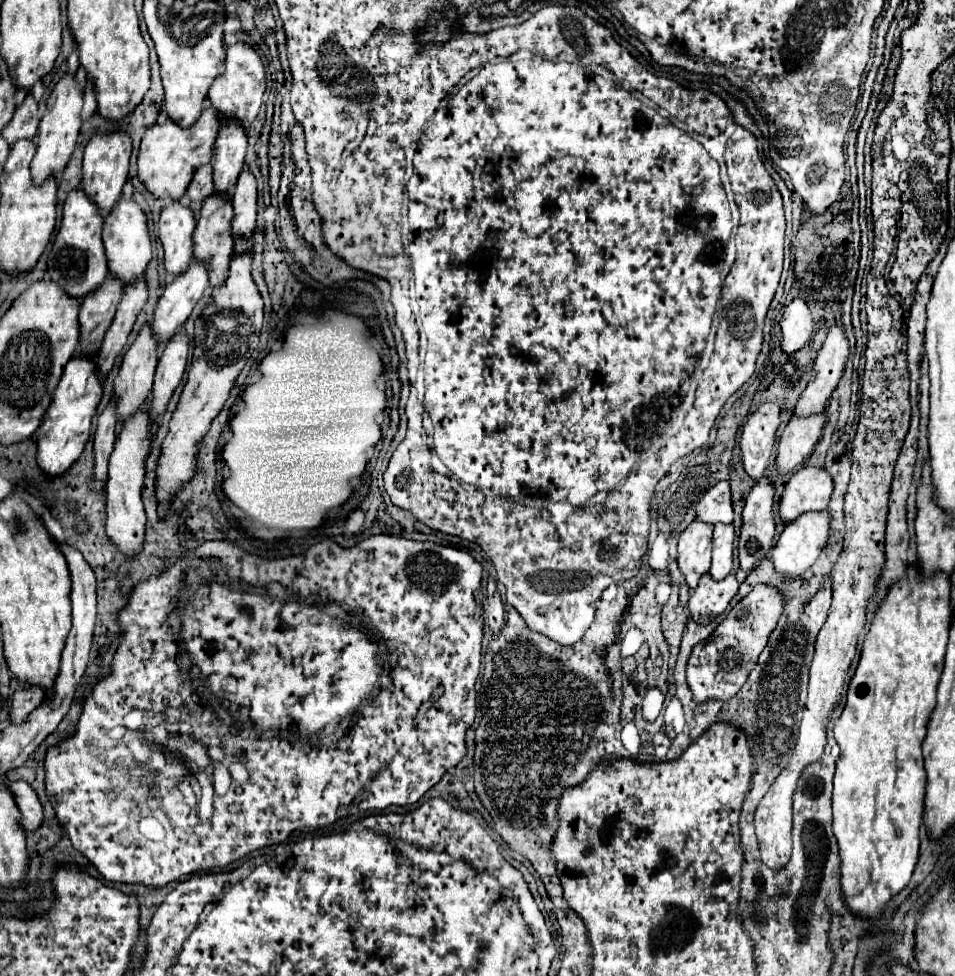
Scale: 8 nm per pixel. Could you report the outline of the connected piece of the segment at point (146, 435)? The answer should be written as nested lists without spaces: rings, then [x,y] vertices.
[[[138,411],[130,421],[126,421],[124,429],[118,433],[114,453],[110,457],[108,467],[108,485],[106,485],[106,535],[108,539],[126,555],[136,557],[144,543],[146,531],[146,513],[140,499],[142,483],[144,483],[144,459],[150,451],[152,433],[148,431],[148,413]]]

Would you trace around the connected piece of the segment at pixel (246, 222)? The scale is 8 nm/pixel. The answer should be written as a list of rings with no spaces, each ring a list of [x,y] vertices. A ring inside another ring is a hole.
[[[242,171],[238,177],[236,189],[232,193],[232,207],[234,207],[234,219],[232,219],[232,235],[250,239],[256,231],[256,179],[250,171]]]

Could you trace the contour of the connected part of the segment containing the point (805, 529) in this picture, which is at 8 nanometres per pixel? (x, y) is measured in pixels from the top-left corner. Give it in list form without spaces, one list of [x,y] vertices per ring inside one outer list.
[[[820,511],[820,513],[804,513],[804,517],[798,517],[790,525],[786,525],[786,529],[778,537],[772,551],[774,569],[780,575],[784,575],[784,579],[794,581],[814,565],[814,561],[818,559],[820,551],[826,547],[826,541],[828,541],[828,531],[830,531],[828,521],[830,521],[828,511]]]

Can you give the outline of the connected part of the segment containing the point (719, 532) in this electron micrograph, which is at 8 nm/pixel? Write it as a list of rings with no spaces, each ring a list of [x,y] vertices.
[[[718,523],[712,537],[712,567],[714,581],[722,581],[734,571],[734,527]]]

